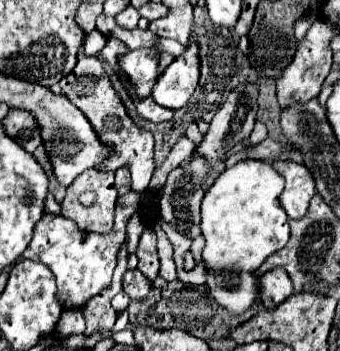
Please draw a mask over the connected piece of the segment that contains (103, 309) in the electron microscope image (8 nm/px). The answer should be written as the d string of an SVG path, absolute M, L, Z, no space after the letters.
M126 243L120 247L118 251L118 265L114 269L114 277L112 277L112 283L100 291L98 295L94 295L88 305L84 305L82 315L86 319L86 333L92 333L96 329L110 329L114 327L116 323L116 311L112 309L110 301L116 293L122 291L122 277L128 269L128 251L126 251Z

